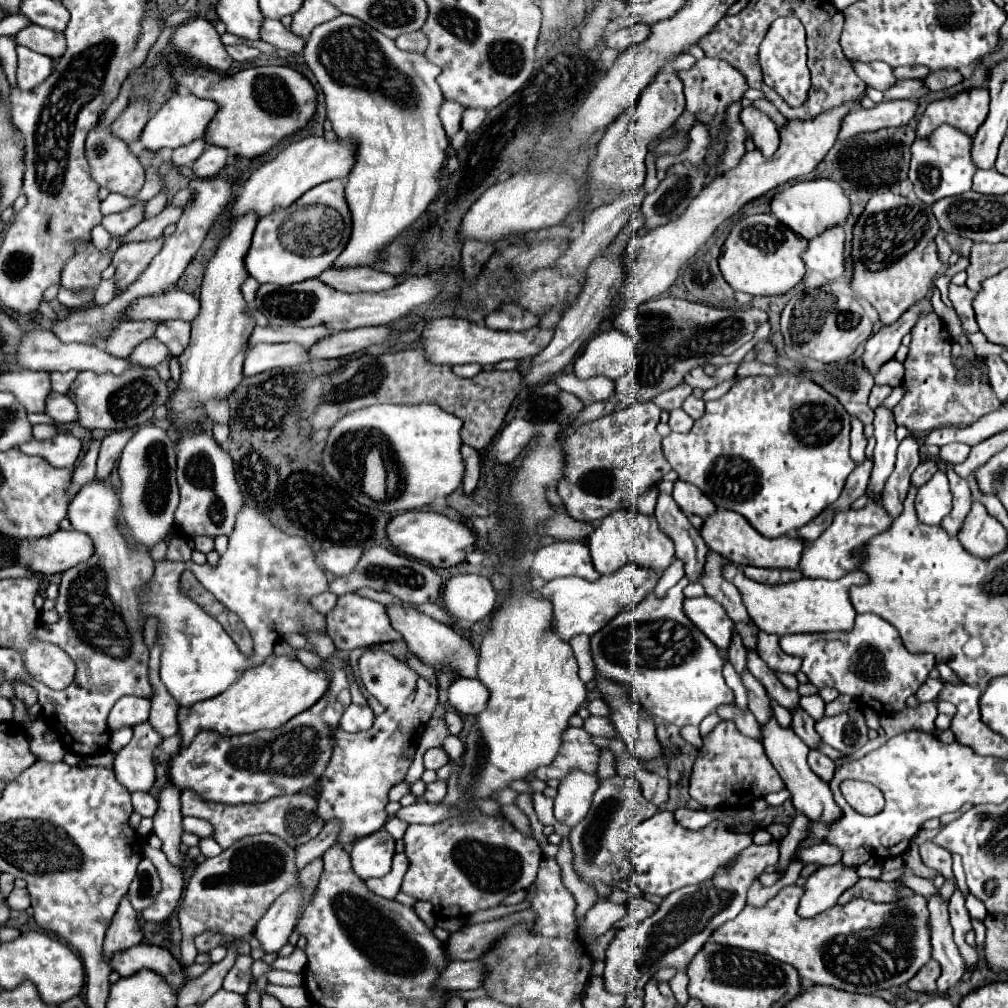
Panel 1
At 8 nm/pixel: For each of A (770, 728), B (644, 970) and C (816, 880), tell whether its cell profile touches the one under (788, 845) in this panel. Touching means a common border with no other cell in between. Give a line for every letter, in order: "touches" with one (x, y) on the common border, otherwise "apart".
A: touches (804, 813)
B: touches (779, 853)
C: apart

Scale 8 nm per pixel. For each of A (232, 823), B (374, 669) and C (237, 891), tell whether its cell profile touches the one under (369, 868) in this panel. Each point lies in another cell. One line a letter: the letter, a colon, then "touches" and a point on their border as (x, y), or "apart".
A: apart
B: touches (366, 835)
C: apart

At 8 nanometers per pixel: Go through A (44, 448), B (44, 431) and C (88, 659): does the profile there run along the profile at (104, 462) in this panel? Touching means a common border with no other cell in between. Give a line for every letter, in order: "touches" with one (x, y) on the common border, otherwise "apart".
A: apart
B: apart
C: touches (101, 479)

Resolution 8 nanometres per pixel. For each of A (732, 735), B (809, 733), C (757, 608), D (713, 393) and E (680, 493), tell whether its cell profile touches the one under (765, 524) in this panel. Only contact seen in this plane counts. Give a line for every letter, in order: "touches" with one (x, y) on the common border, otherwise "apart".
A: apart
B: apart
C: apart
D: touches (720, 396)
E: touches (700, 491)

